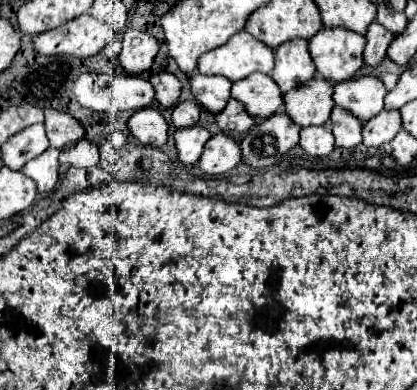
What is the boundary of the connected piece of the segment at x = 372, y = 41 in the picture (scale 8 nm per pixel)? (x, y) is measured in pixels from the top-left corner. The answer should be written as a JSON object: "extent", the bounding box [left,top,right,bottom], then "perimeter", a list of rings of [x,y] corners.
{"extent":[365,22,395,68],"perimeter":[[[373,22],[367,30],[367,46],[365,46],[365,64],[373,66],[373,68],[379,68],[381,62],[387,58],[387,46],[391,46],[391,42],[395,40],[395,36],[379,26],[379,22]]]}

